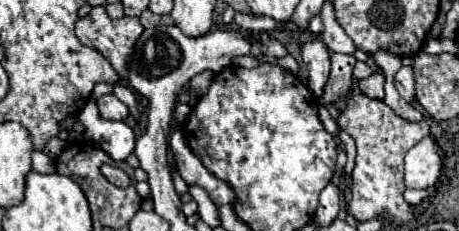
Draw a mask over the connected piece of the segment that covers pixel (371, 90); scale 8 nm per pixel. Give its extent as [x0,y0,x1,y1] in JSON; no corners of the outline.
[359,74,385,100]

